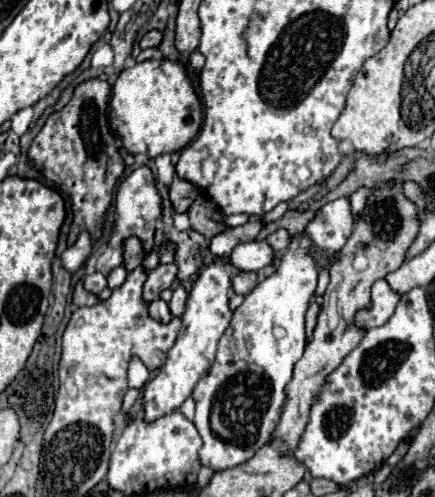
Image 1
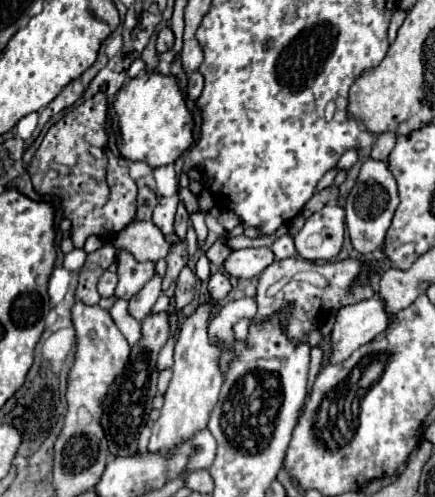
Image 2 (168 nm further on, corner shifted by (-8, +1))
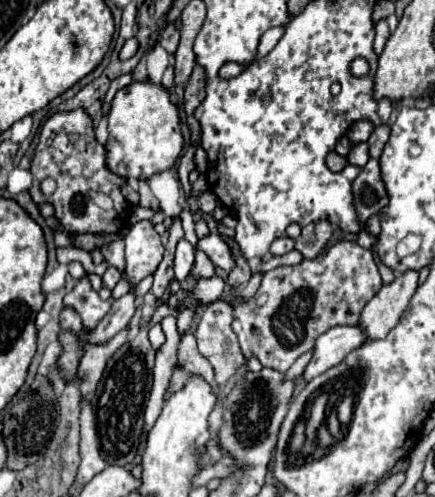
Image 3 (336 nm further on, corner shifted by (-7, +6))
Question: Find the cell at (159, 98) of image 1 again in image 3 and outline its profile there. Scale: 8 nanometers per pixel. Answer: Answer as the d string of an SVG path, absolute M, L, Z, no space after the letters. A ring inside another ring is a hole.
M133 81L117 91L109 119L107 167L127 179L149 179L175 165L183 151L183 135L179 125L179 111L171 103L169 91L151 81Z

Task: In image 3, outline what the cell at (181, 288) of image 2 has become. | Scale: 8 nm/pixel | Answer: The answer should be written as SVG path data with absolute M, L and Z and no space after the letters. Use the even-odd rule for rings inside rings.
M181 239L175 251L175 279L185 281L191 273L191 265L195 265L195 251L187 239Z

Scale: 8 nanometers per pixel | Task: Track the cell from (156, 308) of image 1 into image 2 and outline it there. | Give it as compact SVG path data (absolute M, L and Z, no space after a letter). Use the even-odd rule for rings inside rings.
M150 314L142 320L142 338L130 348L130 360L124 372L114 380L108 394L102 398L102 418L100 424L108 438L108 452L112 456L134 456L138 452L138 436L144 424L148 422L148 414L152 410L152 400L156 396L156 380L158 366L156 358L160 348L168 340L168 314Z

